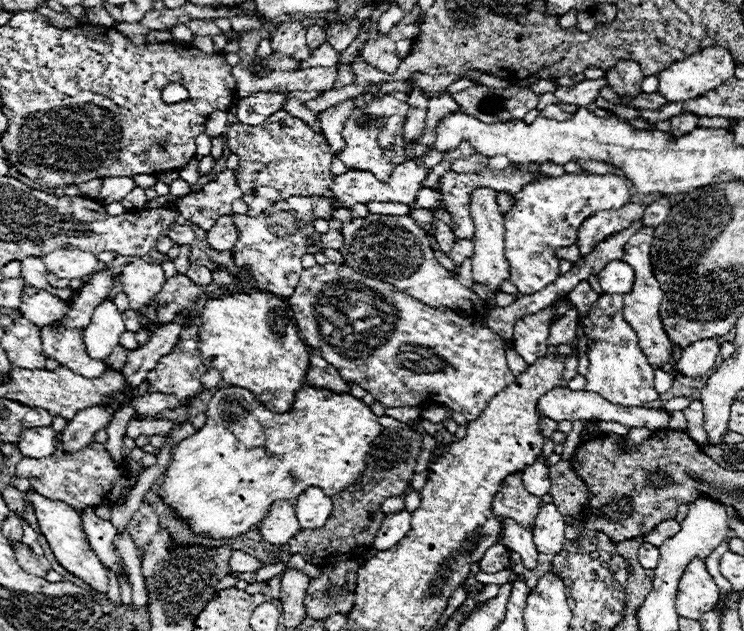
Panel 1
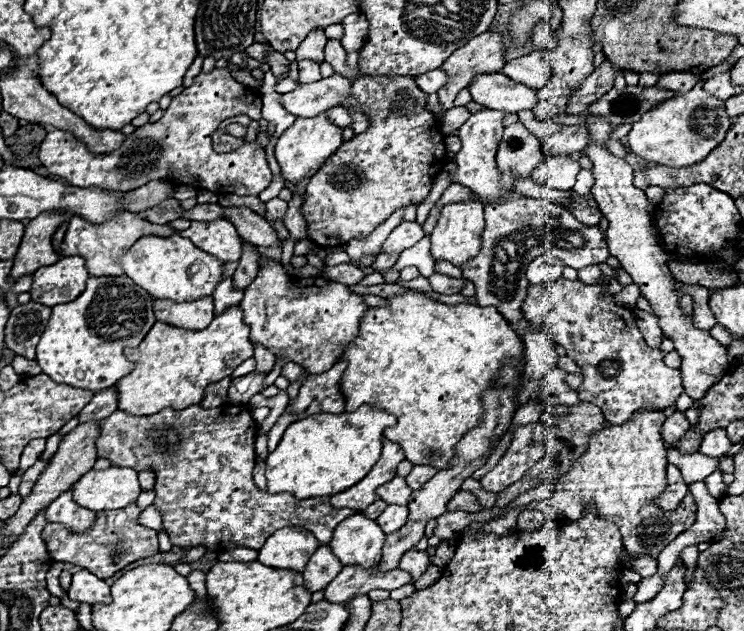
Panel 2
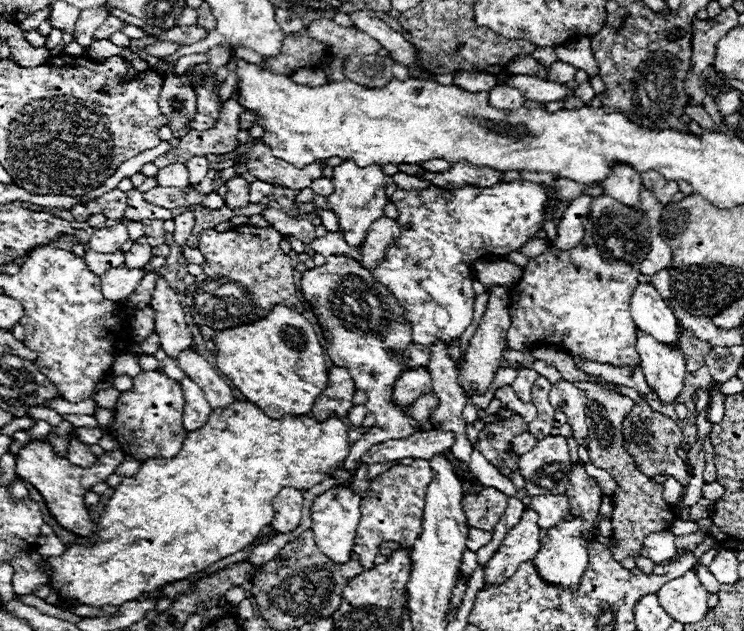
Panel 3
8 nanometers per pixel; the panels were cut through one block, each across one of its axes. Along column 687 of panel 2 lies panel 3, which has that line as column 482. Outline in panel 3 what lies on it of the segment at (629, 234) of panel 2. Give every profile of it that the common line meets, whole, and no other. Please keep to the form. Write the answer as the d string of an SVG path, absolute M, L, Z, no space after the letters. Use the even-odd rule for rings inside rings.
M488 286L488 306L486 312L478 324L478 330L474 332L470 346L466 348L466 356L464 356L464 368L458 370L458 384L462 386L462 390L466 392L470 386L476 386L478 392L482 394L486 392L486 388L490 386L496 370L500 368L500 360L502 360L502 350L508 348L506 344L506 330L510 328L510 288L508 286Z

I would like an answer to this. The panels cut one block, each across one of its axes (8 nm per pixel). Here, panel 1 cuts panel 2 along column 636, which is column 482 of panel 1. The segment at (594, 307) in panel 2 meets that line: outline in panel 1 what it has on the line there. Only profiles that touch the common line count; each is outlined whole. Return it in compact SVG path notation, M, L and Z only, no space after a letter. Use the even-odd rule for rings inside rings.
M326 262L306 268L288 304L304 342L320 350L322 358L338 368L342 380L368 390L374 400L386 408L420 406L424 400L434 400L464 414L468 420L476 420L486 404L516 380L506 364L504 340L488 328L482 328L478 318L462 318L454 312L434 310L386 282L354 272L346 264Z

